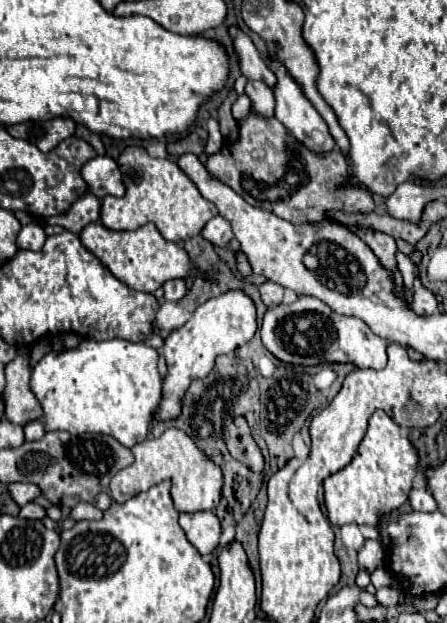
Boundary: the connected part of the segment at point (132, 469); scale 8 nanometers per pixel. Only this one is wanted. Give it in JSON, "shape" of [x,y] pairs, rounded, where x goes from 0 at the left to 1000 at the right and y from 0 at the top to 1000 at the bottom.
{"shape":[[[374,689],[351,705],[324,705],[298,717],[302,740],[271,753],[253,769],[244,791],[262,807],[280,807],[289,798],[329,788],[347,775],[360,775],[365,769],[383,769],[387,785],[387,804],[391,817],[400,823],[427,823],[427,820],[463,820],[481,817],[494,804],[494,785],[499,785],[499,759],[477,737],[468,737],[454,721],[441,717],[441,711],[405,689]]]}

